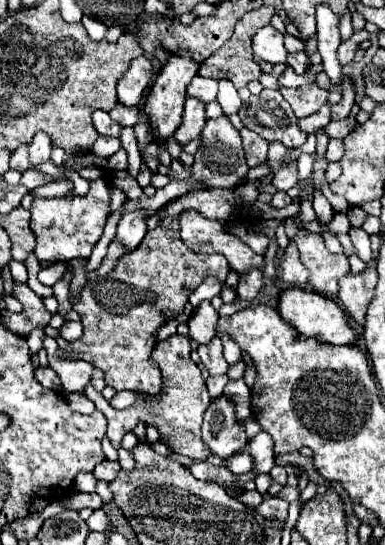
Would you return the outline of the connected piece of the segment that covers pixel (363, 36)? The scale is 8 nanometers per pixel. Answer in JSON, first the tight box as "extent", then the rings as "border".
{"extent":[337,30,369,66],"border":[[[361,30],[361,32],[355,32],[349,40],[341,42],[339,52],[337,52],[337,58],[339,58],[341,66],[347,66],[349,62],[353,62],[355,52],[357,52],[357,44],[359,44],[361,40],[367,40],[367,38],[369,38],[369,32],[367,32],[367,30]]]}

